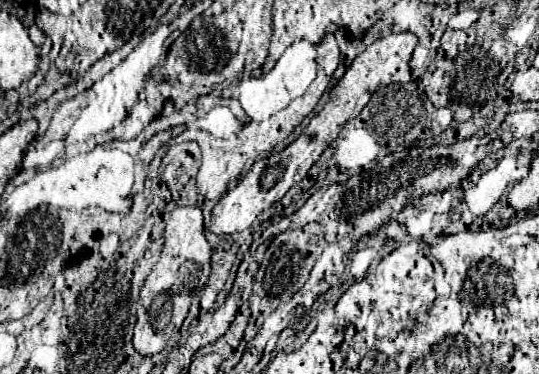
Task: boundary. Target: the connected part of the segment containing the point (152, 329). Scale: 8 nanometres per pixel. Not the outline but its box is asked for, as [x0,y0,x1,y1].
[133,206,211,356]

